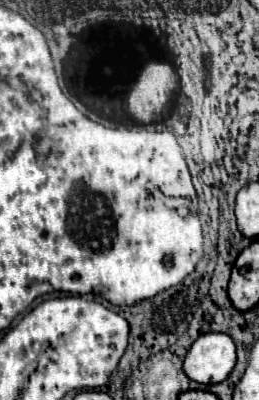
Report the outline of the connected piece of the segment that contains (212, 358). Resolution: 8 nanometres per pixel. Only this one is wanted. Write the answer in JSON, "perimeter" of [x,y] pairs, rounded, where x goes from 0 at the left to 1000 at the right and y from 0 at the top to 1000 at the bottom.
{"perimeter":[[[784,835],[730,870],[707,925],[768,960],[861,955],[907,915],[907,860],[884,835]]]}

